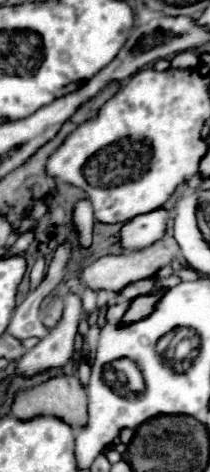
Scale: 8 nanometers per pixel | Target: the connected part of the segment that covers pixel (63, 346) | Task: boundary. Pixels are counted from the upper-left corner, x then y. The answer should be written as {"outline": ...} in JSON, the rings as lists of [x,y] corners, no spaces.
{"outline":[[[65,293],[65,309],[59,323],[41,339],[31,351],[27,351],[17,363],[17,371],[33,375],[49,367],[63,367],[73,357],[73,339],[77,335],[83,317],[83,305],[79,293]]]}

